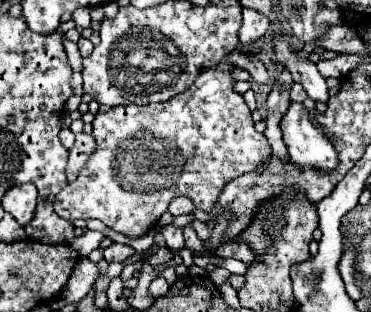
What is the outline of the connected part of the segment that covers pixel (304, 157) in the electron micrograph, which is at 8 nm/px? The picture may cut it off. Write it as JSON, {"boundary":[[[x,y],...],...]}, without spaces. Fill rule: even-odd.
{"boundary":[[[290,104],[288,112],[282,116],[280,128],[284,132],[284,144],[292,164],[310,166],[324,174],[334,172],[338,166],[338,154],[330,140],[314,128],[302,104]]]}

